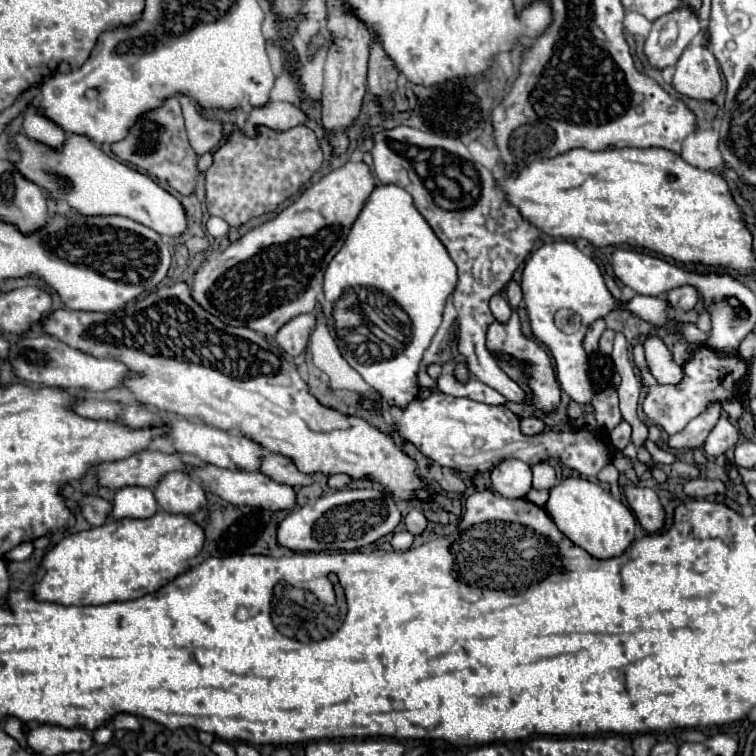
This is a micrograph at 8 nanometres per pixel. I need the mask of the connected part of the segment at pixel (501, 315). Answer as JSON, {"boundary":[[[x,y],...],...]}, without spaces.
{"boundary":[[[495,294],[495,296],[491,298],[491,312],[493,312],[493,316],[495,316],[497,322],[507,324],[507,320],[509,320],[509,316],[511,316],[511,306],[507,304],[507,300],[505,300],[503,296]]]}

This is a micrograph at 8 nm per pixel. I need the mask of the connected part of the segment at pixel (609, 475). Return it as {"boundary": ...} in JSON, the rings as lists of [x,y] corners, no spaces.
{"boundary":[[[611,458],[611,462],[607,462],[607,466],[597,474],[597,480],[599,480],[599,482],[607,482],[609,486],[615,486],[615,484],[617,484],[619,472],[617,472],[617,468],[613,466],[613,458]]]}

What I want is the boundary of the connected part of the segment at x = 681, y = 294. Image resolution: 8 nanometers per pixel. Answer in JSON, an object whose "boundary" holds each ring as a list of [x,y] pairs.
{"boundary":[[[681,286],[681,288],[675,288],[675,290],[667,292],[667,304],[673,310],[689,312],[697,304],[697,300],[699,300],[699,296],[697,296],[695,288],[691,288],[691,286]]]}

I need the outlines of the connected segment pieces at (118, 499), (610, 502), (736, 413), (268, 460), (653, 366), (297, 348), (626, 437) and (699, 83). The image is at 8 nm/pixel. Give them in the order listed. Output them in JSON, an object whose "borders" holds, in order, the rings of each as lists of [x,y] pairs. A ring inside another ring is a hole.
{"borders":[[[[125,486],[115,492],[111,518],[151,518],[157,512],[153,490],[143,486]]],[[[567,478],[565,482],[551,488],[545,510],[551,514],[559,530],[571,538],[571,542],[583,546],[583,550],[587,550],[593,558],[617,558],[635,540],[637,522],[633,512],[598,483],[583,478]]],[[[724,401],[721,403],[722,409],[727,413],[732,421],[738,420],[743,413],[743,405],[739,401]]],[[[265,452],[263,454],[263,462],[259,466],[261,474],[267,474],[271,480],[275,482],[283,482],[287,486],[305,486],[315,482],[313,476],[301,474],[295,464],[291,462],[291,458],[285,458],[281,454],[273,454],[273,452]]],[[[649,338],[645,342],[645,360],[647,360],[647,370],[651,370],[651,376],[661,384],[673,384],[679,386],[683,380],[683,370],[677,366],[671,358],[669,348],[659,340],[659,338]]],[[[299,314],[287,322],[275,336],[277,344],[291,356],[301,356],[307,348],[307,338],[315,326],[313,314]]],[[[623,422],[623,424],[615,426],[615,428],[609,432],[609,436],[611,436],[611,442],[613,442],[615,448],[625,448],[625,446],[631,442],[631,426]]],[[[693,42],[681,54],[673,74],[673,88],[695,100],[713,100],[721,92],[719,64],[705,44]]]]}

